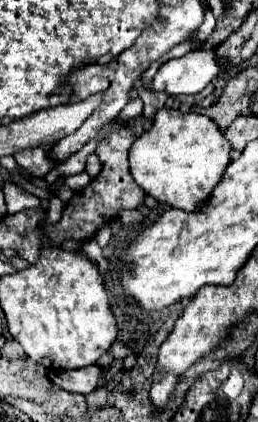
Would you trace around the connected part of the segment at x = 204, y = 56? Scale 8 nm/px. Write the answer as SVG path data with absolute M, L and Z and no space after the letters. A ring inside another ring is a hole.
M197 50L185 54L183 58L165 62L145 84L145 90L165 92L169 96L197 94L221 72L223 66L217 64L215 50Z

